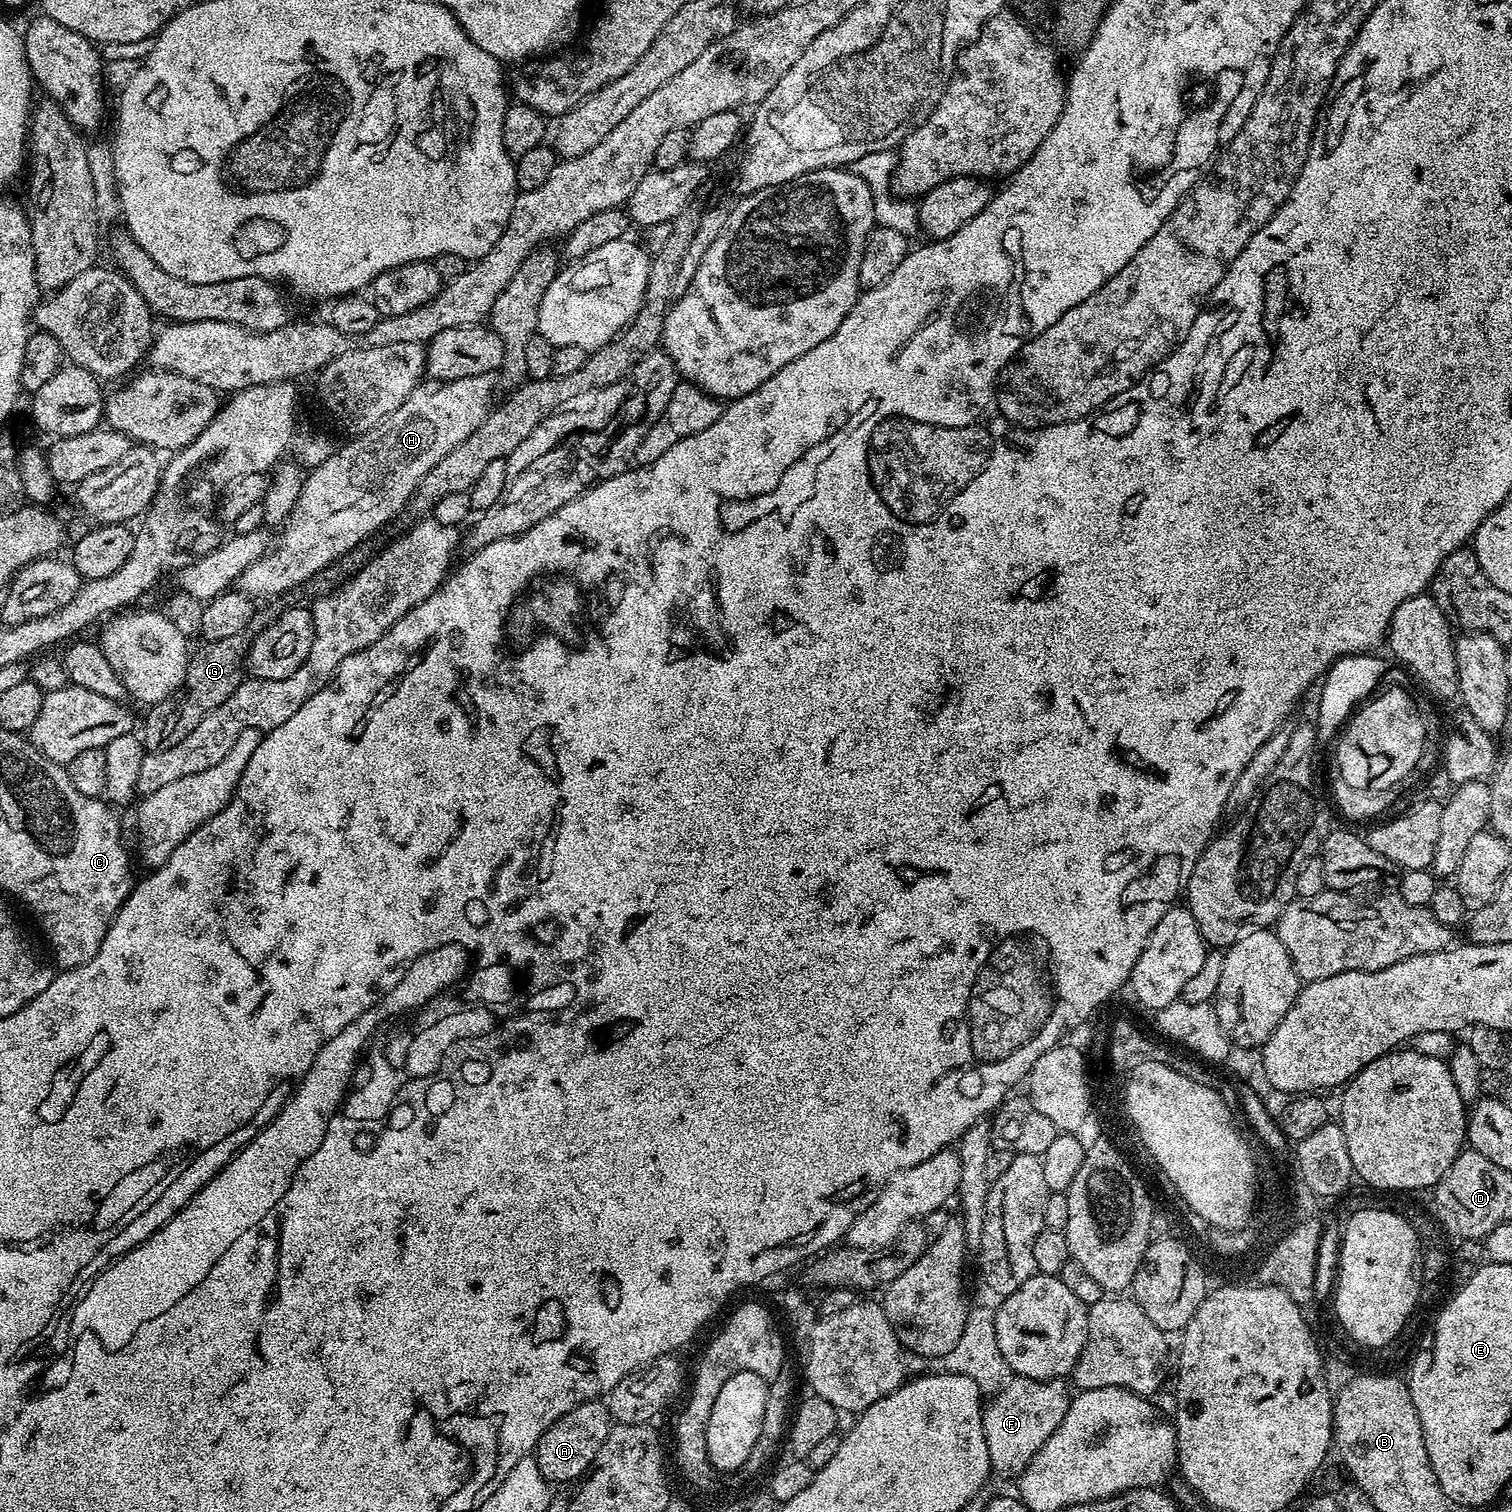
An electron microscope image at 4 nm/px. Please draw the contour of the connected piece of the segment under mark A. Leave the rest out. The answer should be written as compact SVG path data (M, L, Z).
M603 1399L587 1400L574 1406L558 1422L554 1422L540 1436L534 1446L534 1459L538 1470L553 1485L568 1486L580 1479L592 1468L598 1450L602 1450L602 1442L606 1442L606 1434L610 1434L614 1421L608 1412L607 1403Z

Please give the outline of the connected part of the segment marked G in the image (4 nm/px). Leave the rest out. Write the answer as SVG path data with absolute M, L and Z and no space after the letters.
M279 603L269 604L272 604L269 608L257 607L254 618L250 618L250 626L242 634L233 634L231 638L218 638L201 643L201 648L197 652L195 649L189 655L176 720L163 720L165 709L160 706L152 706L145 711L148 713L144 716L142 739L147 751L161 752L182 742L182 738L186 738L186 734L190 734L190 730L194 730L194 726L198 726L198 722L202 722L202 718L206 718L206 714L210 714L210 710L218 710L218 706L222 706L222 702L226 702L226 698L230 698L230 694L234 694L234 690L238 690L238 686L244 683L246 661L252 639L262 630L266 630L266 626L275 622L282 611L281 605L276 605Z

